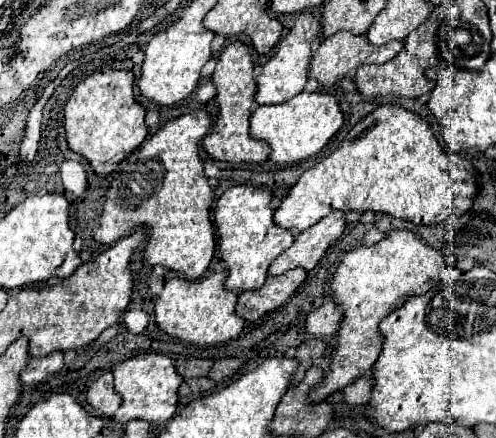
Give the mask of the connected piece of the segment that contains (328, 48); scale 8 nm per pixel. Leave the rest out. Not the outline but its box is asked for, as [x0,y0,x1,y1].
[308,32,404,86]

